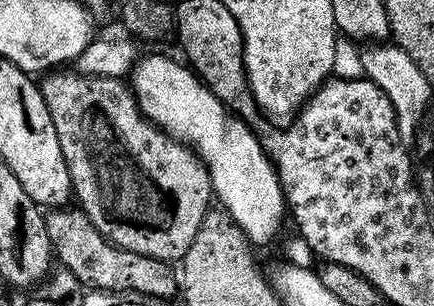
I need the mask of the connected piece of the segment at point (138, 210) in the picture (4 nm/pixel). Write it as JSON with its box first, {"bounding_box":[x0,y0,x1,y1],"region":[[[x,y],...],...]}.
{"bounding_box":[39,71,214,263],"region":[[[53,71],[42,76],[39,81],[39,88],[43,99],[47,103],[47,111],[51,115],[51,123],[55,123],[55,135],[59,135],[59,147],[63,147],[63,159],[67,159],[67,167],[71,171],[71,183],[73,184],[73,197],[76,204],[95,223],[97,230],[103,234],[108,241],[127,251],[135,251],[139,255],[154,257],[160,261],[170,263],[180,262],[185,256],[187,247],[191,247],[191,239],[195,239],[195,231],[203,223],[206,213],[211,208],[211,198],[214,196],[213,185],[209,182],[209,172],[205,170],[205,165],[201,158],[193,152],[187,145],[176,141],[174,137],[158,129],[137,109],[137,101],[133,97],[133,90],[124,80],[116,77],[90,77],[87,73],[70,71]]]}

